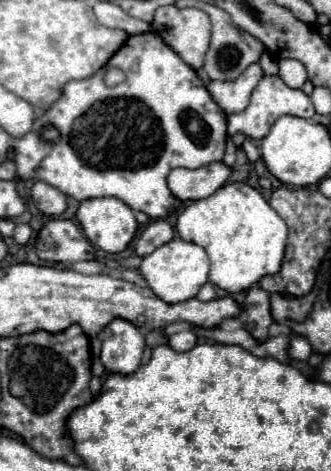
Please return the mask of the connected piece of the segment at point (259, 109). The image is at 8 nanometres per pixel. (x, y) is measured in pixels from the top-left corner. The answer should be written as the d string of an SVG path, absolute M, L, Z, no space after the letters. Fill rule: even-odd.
M263 76L261 82L257 84L257 88L253 90L251 94L251 102L249 106L239 112L239 114L233 114L233 116L227 116L227 134L233 136L235 132L243 132L245 136L253 138L253 140L261 140L263 136L269 134L273 122L279 118L279 116L285 116L285 114L291 114L291 116L299 116L299 118L313 118L315 114L315 108L313 108L313 102L311 98L299 90L299 88L289 88L279 76Z

